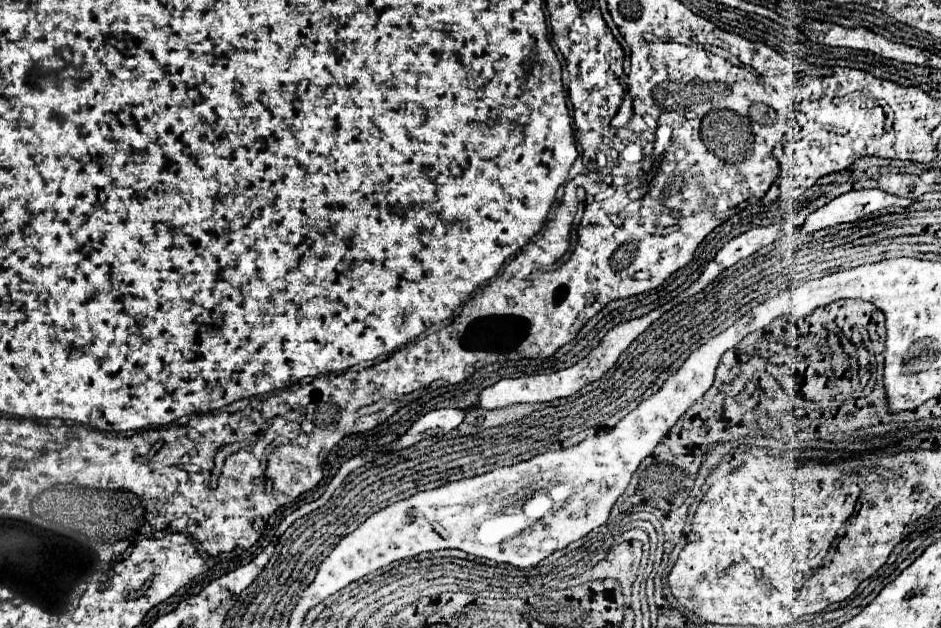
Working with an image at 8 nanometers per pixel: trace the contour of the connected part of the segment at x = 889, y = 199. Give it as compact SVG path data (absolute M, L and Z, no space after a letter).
M851 190L817 208L809 218L813 218L813 232L817 232L823 230L817 228L817 222L827 222L825 228L831 228L839 222L857 222L859 218L867 216L867 212L875 212L875 208L883 210L887 206L909 206L911 202L913 200L909 198L893 196L883 190Z

